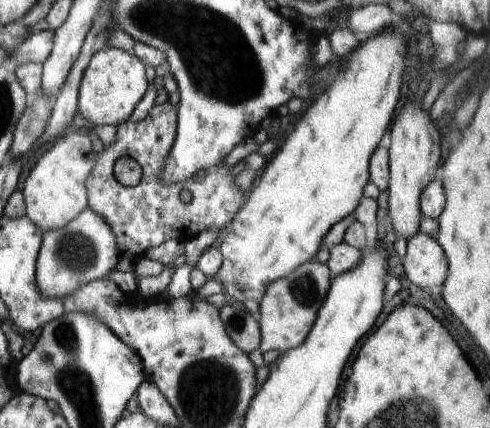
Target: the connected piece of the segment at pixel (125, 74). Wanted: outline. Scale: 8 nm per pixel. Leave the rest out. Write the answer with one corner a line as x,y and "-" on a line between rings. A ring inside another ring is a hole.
107,46
91,58
83,74
79,90
79,112
92,127
101,124
119,126
129,121
148,86
145,64
135,54
127,54
117,46

